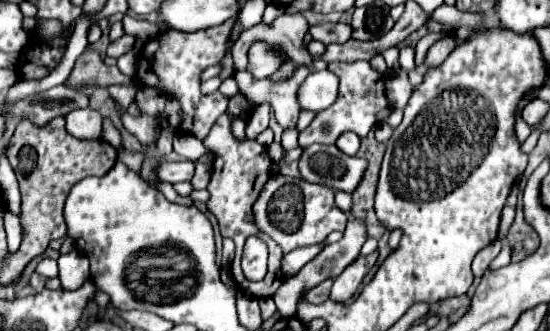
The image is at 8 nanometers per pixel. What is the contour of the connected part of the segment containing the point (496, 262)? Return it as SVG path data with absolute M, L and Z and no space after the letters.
M502 244L502 250L500 250L500 254L492 260L490 268L492 268L492 270L496 270L496 268L502 268L502 266L510 264L510 254L512 254L512 248L510 248L508 244Z

